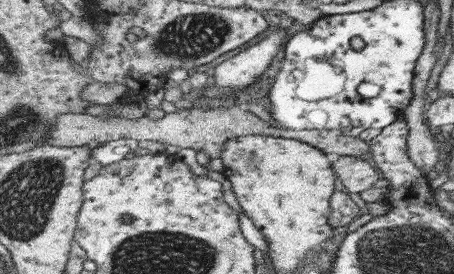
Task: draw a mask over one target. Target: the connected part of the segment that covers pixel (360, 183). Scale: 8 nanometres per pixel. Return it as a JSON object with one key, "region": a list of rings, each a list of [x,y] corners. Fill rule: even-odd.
{"region":[[[340,156],[333,165],[335,174],[347,189],[347,192],[356,196],[366,189],[373,187],[380,180],[377,166],[370,158],[358,156]]]}

